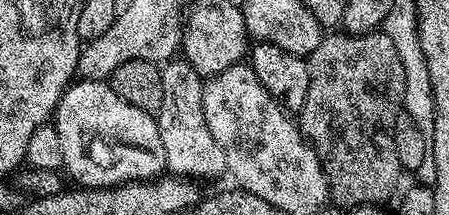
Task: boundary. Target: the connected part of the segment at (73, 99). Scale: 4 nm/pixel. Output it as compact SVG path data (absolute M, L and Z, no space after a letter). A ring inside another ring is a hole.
M84 78L70 83L57 103L55 127L59 134L59 146L63 146L64 171L70 177L73 175L77 179L74 181L82 188L115 188L118 184L152 180L166 171L163 142L159 142L154 113L123 102L123 98L115 94L112 83Z

